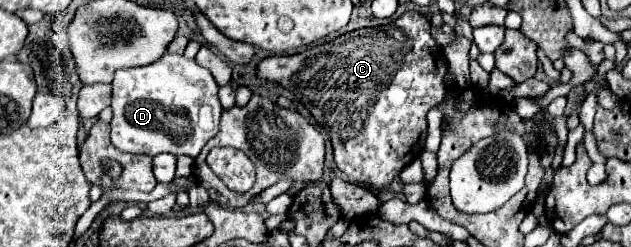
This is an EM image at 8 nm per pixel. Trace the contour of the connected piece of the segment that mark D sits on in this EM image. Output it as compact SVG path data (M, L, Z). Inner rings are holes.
M164 53L160 61L154 61L144 67L118 69L112 81L112 143L126 153L144 153L144 155L188 155L196 159L202 147L216 135L216 127L220 123L220 101L218 101L218 85L212 79L210 71L200 67L194 59L186 59L184 55Z

